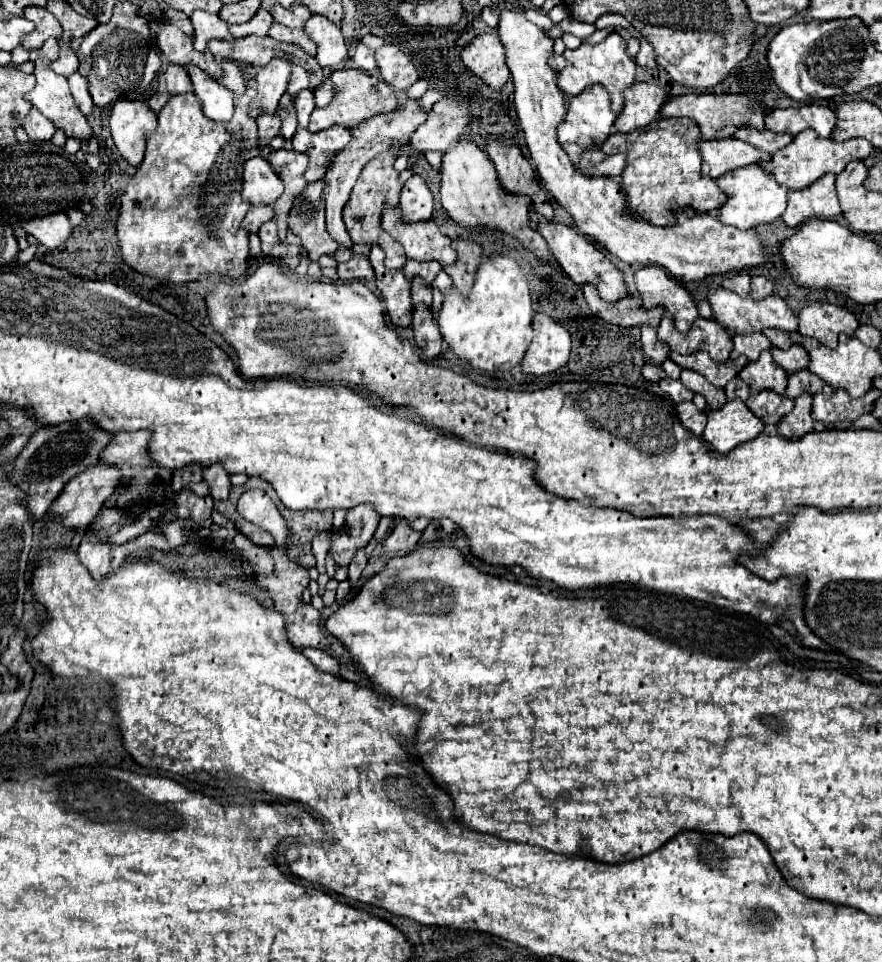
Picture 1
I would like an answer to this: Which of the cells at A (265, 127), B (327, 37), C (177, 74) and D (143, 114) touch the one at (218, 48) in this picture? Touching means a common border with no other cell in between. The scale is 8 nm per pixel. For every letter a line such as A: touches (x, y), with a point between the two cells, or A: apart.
A: apart
B: touches (318, 63)
C: apart
D: apart

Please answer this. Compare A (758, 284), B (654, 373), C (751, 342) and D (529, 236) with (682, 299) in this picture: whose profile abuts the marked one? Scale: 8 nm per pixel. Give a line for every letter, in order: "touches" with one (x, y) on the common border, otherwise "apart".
A: apart
B: apart
C: apart
D: apart

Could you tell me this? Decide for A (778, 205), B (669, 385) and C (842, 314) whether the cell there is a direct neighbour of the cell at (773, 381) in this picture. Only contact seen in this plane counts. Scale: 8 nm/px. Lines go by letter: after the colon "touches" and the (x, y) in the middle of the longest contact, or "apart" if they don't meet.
A: apart
B: apart
C: apart

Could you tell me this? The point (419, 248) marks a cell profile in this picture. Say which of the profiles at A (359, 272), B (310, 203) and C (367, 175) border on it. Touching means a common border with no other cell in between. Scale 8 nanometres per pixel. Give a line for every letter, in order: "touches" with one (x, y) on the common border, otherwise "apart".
A: apart
B: apart
C: touches (383, 228)

